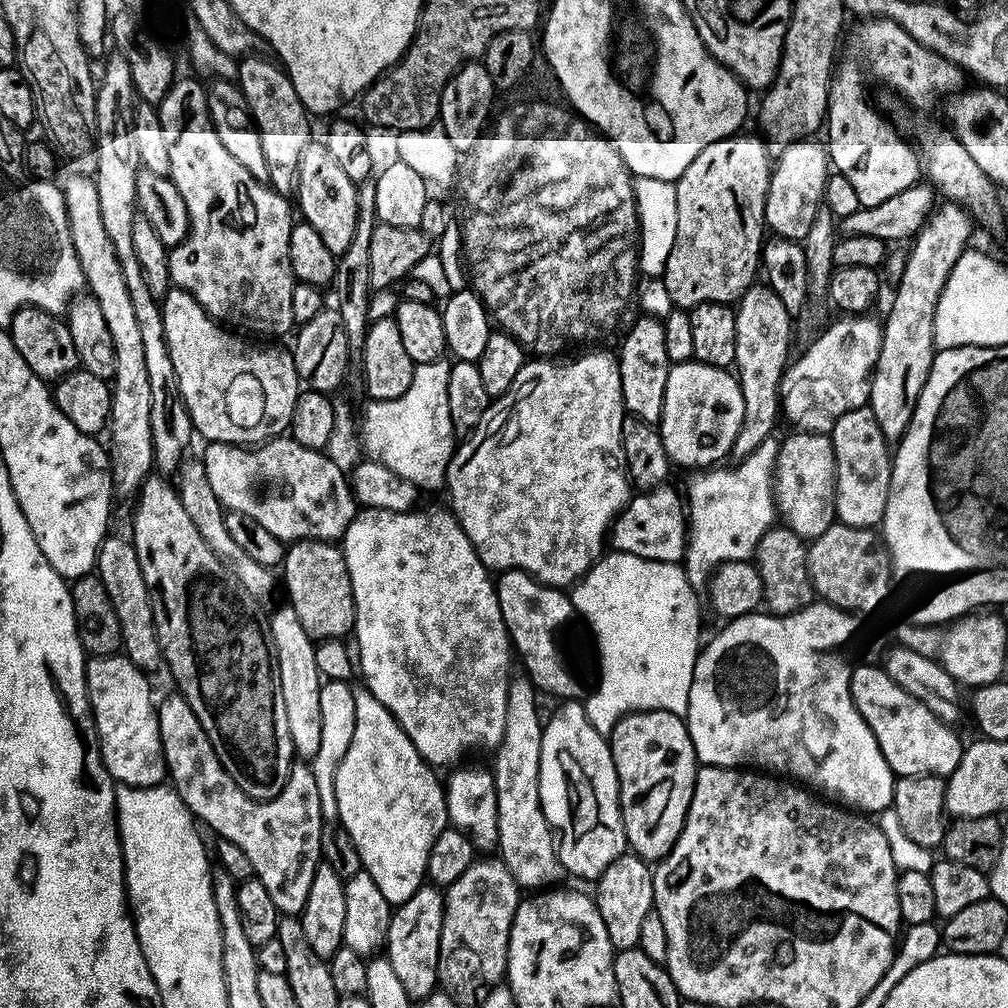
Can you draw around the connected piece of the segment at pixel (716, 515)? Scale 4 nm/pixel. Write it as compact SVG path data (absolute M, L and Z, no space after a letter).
M773 438L766 442L762 442L762 446L758 446L758 450L754 450L754 454L747 456L745 460L741 460L735 466L732 466L736 468L716 466L711 470L697 471L695 475L693 475L696 477L689 482L688 492L686 491L688 542L682 561L682 567L680 564L647 560L646 558L638 558L638 554L626 554L625 552L612 550L607 554L601 555L600 559L593 564L591 570L576 581L570 592L572 604L576 608L579 619L583 621L583 623L584 620L588 623L588 628L592 631L593 638L596 639L596 652L600 655L600 664L598 660L598 679L583 701L586 718L590 722L590 726L594 726L594 730L598 730L598 734L602 734L605 738L611 737L616 723L630 712L669 712L675 716L687 717L688 703L690 702L690 682L694 678L696 657L699 656L702 647L702 639L700 640L700 600L696 597L696 592L692 589L692 584L696 588L702 587L703 584L705 587L705 585L709 583L712 573L715 572L720 565L738 562L739 560L752 560L753 557L755 557L758 542L767 534L768 529L773 527L774 521L778 516L776 511L776 497L774 495L774 477L776 474L776 459L778 458L779 449L780 440Z

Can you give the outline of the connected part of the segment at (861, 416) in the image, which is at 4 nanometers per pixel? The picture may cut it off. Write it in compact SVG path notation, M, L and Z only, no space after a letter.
M852 409L834 422L830 433L836 459L836 519L846 526L876 528L886 514L886 502L892 485L889 441L884 439L872 409Z

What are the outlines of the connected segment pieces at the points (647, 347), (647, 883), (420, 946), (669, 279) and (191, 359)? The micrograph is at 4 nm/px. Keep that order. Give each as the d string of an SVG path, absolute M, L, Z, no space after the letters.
M640 314L633 322L632 329L624 336L624 345L621 346L620 352L618 351L618 359L625 413L642 418L648 424L659 425L670 367L663 323L655 316Z
M635 854L619 856L595 881L594 899L596 908L602 914L602 922L606 922L606 934L610 934L613 949L635 948L639 945L642 934L642 921L646 914L654 911L652 899L652 868L649 861L640 859Z
M422 886L406 902L395 905L388 938L386 955L390 966L398 973L398 979L406 989L406 994L413 1001L419 1002L425 996L437 991L438 962L440 961L440 939L442 938L442 922L444 921L444 892L435 886Z
M744 135L727 136L725 140L710 142L675 181L678 230L674 234L670 258L666 258L664 263L662 279L677 309L691 310L699 304L735 305L757 279L762 264L762 249L766 243L764 203L773 161L770 156L768 160L769 145L759 135Z
M175 286L169 287L168 291L162 297L162 311L164 313L164 337L166 338L166 346L170 350L170 362L174 362L174 374L178 374L178 386L180 393L184 399L186 410L192 419L193 429L197 433L200 432L205 436L205 441L213 444L238 444L241 446L256 446L261 442L267 442L281 434L289 431L292 415L294 414L294 402L300 396L302 385L296 367L294 366L294 358L291 351L287 347L275 348L275 343L264 342L264 345L251 344L248 340L243 340L243 335L237 334L235 331L229 330L225 325L215 321L209 316L206 310L202 310L199 302L191 296L184 288Z

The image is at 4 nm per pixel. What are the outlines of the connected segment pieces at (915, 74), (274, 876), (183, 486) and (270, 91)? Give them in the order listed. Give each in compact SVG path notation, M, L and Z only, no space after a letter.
M885 16L861 19L850 32L851 28L842 44L842 59L835 65L832 83L828 86L826 147L831 167L853 184L860 207L873 208L886 202L886 198L894 198L894 194L902 194L902 190L918 183L922 176L922 165L917 149L897 131L891 119L883 120L876 113L875 106L868 101L868 83L871 80L881 80L886 87L893 88L900 95L897 97L901 101L907 102L913 109L924 110L920 108L930 107L936 96L944 98L949 94L959 93L965 87L966 74L954 62L942 58L934 50L922 46L922 42L910 38L910 34L906 34L906 30L898 26L898 22L888 20Z
M179 694L168 696L159 701L156 713L158 714L158 728L162 738L164 751L164 766L167 779L171 787L186 802L201 825L209 824L221 840L234 842L250 858L250 866L255 879L266 886L274 906L284 916L299 917L300 911L306 906L306 898L310 895L310 882L314 882L314 870L322 863L320 855L320 839L326 823L322 814L322 806L318 802L318 782L314 782L311 767L304 762L293 763L282 790L273 800L249 800L248 795L238 787L234 778L222 766L206 730L202 730L202 722L190 710L184 697Z
M200 458L191 460L181 464L178 469L178 477L180 476L178 491L182 506L186 506L186 512L190 514L190 518L194 518L194 524L198 526L202 538L206 538L210 550L218 554L218 558L234 574L234 578L238 578L238 582L242 582L242 586L246 586L246 590L250 590L252 596L263 598L270 595L272 587L275 584L277 587L278 584L277 577L276 580L272 577L273 569L262 566L262 562L254 562L254 558L250 558L250 554L246 554L246 550L242 550L234 543L234 538L230 538L230 530L226 530L224 517L226 509L218 502L218 494L214 494L214 490L210 487L210 478L206 478L204 461Z
M249 55L239 61L238 83L248 103L253 125L262 138L262 154L266 154L268 171L267 183L279 196L288 198L296 190L298 158L310 142L308 136L310 116L304 111L302 98L298 98L298 90L294 90L283 67L276 62L271 64L270 61L256 55Z

